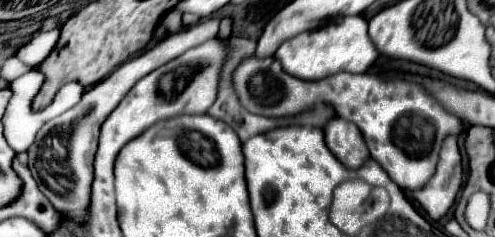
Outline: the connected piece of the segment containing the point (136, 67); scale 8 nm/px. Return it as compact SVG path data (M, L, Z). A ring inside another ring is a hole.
M208 19L204 23L190 27L184 33L168 35L154 49L144 51L142 55L138 55L134 59L128 59L114 73L110 73L104 81L100 81L94 87L90 87L88 91L84 91L82 99L72 109L68 109L66 113L58 115L52 121L48 121L38 131L32 147L28 149L28 169L32 171L32 177L36 177L40 191L48 197L48 201L60 213L68 213L76 221L82 221L86 217L86 207L90 201L90 183L92 183L92 161L94 161L94 153L98 147L100 125L118 107L122 97L134 87L136 81L140 81L150 71L176 59L178 55L186 53L188 49L218 37L218 23L220 23L220 19Z

